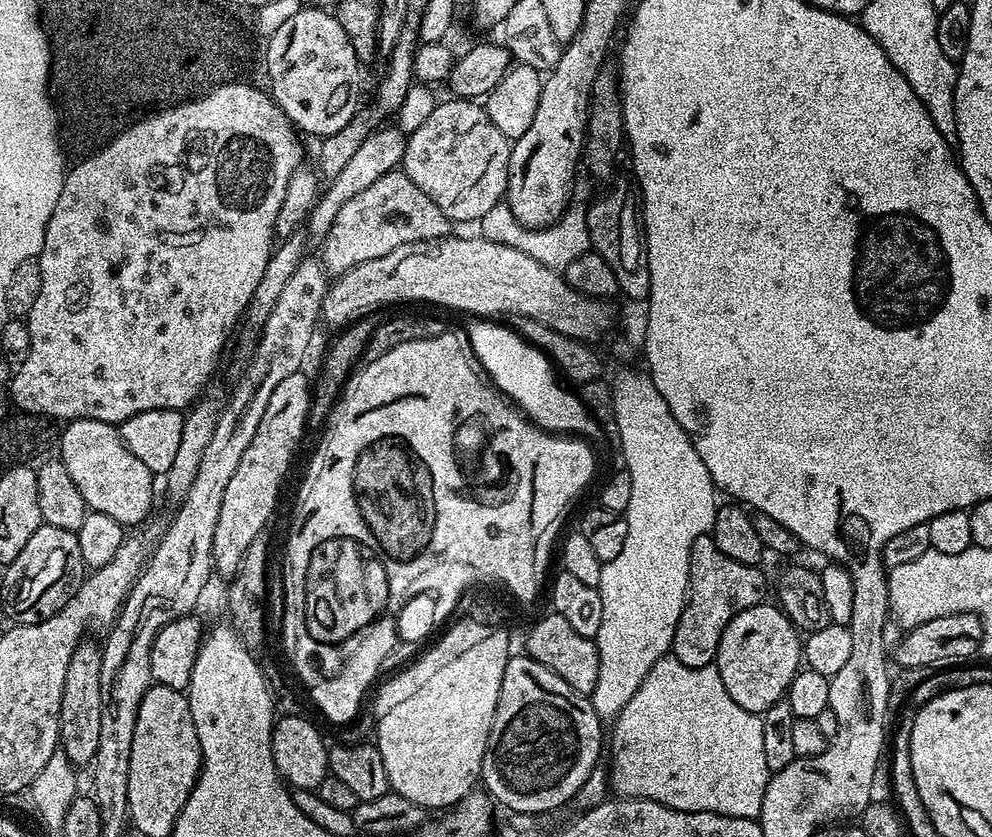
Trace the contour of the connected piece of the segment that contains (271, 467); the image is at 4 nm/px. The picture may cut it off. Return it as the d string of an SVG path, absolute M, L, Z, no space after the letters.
M303 371L295 372L274 386L274 394L270 394L270 402L266 402L266 414L262 414L262 422L258 422L258 431L250 446L246 446L246 454L242 454L238 470L234 470L230 477L226 494L222 494L222 510L218 510L218 526L214 526L212 547L212 563L217 577L232 578L240 571L252 543L259 538L260 531L267 526L276 508L276 499L280 496L284 475L292 464L292 455L300 439L306 436L312 389L309 377L304 375Z

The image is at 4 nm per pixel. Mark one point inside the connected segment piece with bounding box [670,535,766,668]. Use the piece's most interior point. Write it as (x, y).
(719, 589)

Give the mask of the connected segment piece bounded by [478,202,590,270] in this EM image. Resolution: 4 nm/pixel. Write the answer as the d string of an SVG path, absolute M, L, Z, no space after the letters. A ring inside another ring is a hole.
M501 202L494 206L494 210L486 210L486 214L478 222L478 228L480 228L479 235L483 239L514 246L518 250L522 250L522 254L530 254L530 258L542 262L542 266L550 266L557 270L570 266L570 262L574 262L574 258L578 258L590 248L588 217L581 209L579 212L575 206L569 207L564 215L549 228L527 228L516 221L507 203Z

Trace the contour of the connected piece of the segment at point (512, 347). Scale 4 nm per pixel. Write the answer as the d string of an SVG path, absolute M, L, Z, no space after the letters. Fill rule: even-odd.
M476 318L471 321L473 324L466 328L468 333L468 345L474 350L476 361L481 369L488 373L488 379L528 417L532 423L543 428L545 432L553 434L567 434L573 438L583 438L589 442L595 441L595 436L601 435L600 425L596 423L592 413L580 401L575 391L567 392L558 379L558 373L551 360L544 353L539 352L534 345L529 344L519 332L511 327L503 328L500 322L493 322L488 318Z

